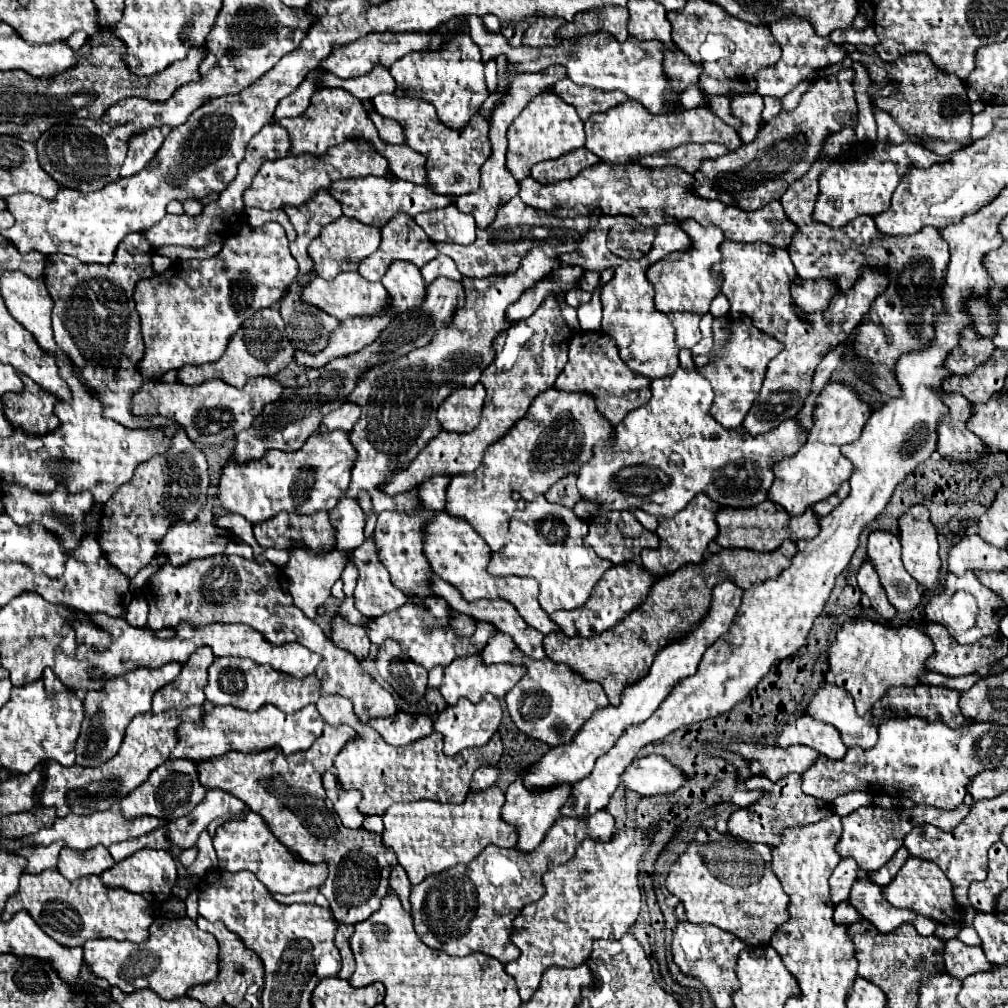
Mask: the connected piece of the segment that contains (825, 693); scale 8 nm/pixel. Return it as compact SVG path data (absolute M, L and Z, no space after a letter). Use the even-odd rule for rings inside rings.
M821 685L811 699L807 713L813 719L825 721L841 731L843 743L847 747L869 749L879 739L879 727L873 723L873 713L859 717L855 711L853 697L835 685Z

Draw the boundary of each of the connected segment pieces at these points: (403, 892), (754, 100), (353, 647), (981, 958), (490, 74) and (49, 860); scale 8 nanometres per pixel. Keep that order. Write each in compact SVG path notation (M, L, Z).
M397 865L397 867L393 869L393 875L391 875L389 883L391 883L391 889L397 893L397 897L401 899L405 911L411 911L411 901L409 901L411 881L409 881L409 877L407 877L407 873L405 873L405 869L403 869L401 865Z
M745 93L741 97L735 97L733 101L733 115L743 119L743 127L736 129L743 144L750 143L757 135L757 121L761 119L763 111L763 97L757 93Z
M337 615L335 621L333 621L331 639L333 639L333 643L339 643L341 649L351 651L351 653L357 655L359 659L363 659L363 657L369 653L369 647L371 647L371 641L369 641L365 629L359 627L359 625L345 623L339 615Z
M951 939L945 945L945 967L947 973L965 979L967 975L973 975L977 971L989 971L993 965L985 959L985 953L981 947L967 947L959 939Z
M490 60L484 65L484 68L487 89L489 93L493 93L496 90L498 84L496 61Z
M63 841L54 842L48 846L36 845L19 849L17 853L27 859L25 873L41 873L45 869L55 869L61 849L65 847Z

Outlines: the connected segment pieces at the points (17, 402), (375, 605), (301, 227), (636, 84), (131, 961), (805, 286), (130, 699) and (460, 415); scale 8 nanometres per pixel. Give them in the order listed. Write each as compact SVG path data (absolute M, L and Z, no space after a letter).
M21 375L25 389L21 393L5 393L3 407L11 423L17 423L25 435L47 435L59 427L59 419L53 411L57 397L43 391L27 375Z
M375 537L365 539L363 545L351 551L353 565L359 571L357 587L355 587L355 607L365 617L381 617L383 613L395 611L397 607L409 601L409 595L397 589L387 573L381 567L379 551L375 545Z
M327 189L319 191L317 197L311 199L309 203L301 207L287 207L285 211L297 231L297 239L295 243L291 243L289 249L291 249L291 255L299 263L299 283L305 283L311 279L311 273L315 267L313 259L309 259L307 255L309 243L321 233L323 225L341 217L343 211L337 199L333 199L333 195Z
M467 17L467 25L471 29L473 41L481 47L483 61L495 59L499 53L503 53L509 63L517 65L519 73L523 73L523 71L531 71L531 73L541 71L549 65L565 65L567 67L567 77L571 81L575 81L577 85L589 85L589 87L603 89L603 91L619 89L629 99L639 101L647 111L653 111L655 115L669 115L669 113L701 107L705 103L703 91L699 91L695 85L689 85L685 91L681 91L681 95L677 95L677 99L673 103L669 103L665 99L665 95L669 93L671 83L669 83L669 79L665 75L665 69L663 69L665 43L657 41L657 39L639 41L635 37L629 37L625 43L619 43L613 35L609 35L605 31L597 31L597 33L565 39L557 47L531 49L531 47L525 47L525 45L511 47L501 33L487 33L483 29L483 21L477 19L477 17Z
M157 917L155 925L149 933L149 939L143 943L117 943L115 939L95 939L83 945L83 957L89 965L89 969L97 975L109 981L109 985L119 987L125 993L133 993L137 989L151 989L163 999L175 999L189 991L189 987L197 983L207 983L217 977L219 973L219 957L217 957L217 939L211 933L201 931L195 921L189 917Z
M797 279L793 285L793 301L803 313L817 313L825 311L829 305L829 299L837 293L839 289L835 287L833 281L803 281Z
M167 663L165 667L159 669L147 669L147 667L137 667L127 671L125 675L111 677L105 681L105 685L99 691L87 691L83 699L83 709L85 709L85 719L81 725L81 733L75 741L75 753L77 753L77 765L83 767L95 767L97 763L109 761L117 751L123 741L125 729L131 723L131 719L139 713L145 713L151 709L151 697L157 689L163 685L171 683L179 671L181 663Z
M481 383L473 387L455 389L437 409L437 419L445 431L451 433L469 433L481 421L485 401L485 387Z

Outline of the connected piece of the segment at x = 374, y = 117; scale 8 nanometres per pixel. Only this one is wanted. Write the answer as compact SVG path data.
M371 111L369 117L371 117L371 121L375 123L381 139L383 139L385 143L405 143L403 135L401 135L401 125L399 125L395 119L381 117L381 115L377 115L375 111Z

